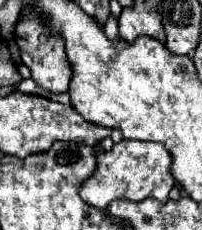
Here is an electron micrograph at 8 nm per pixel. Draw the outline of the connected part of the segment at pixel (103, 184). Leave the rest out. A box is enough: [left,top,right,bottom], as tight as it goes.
[79,139,175,211]

